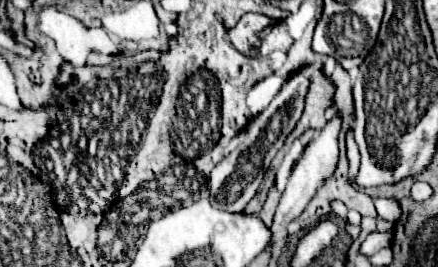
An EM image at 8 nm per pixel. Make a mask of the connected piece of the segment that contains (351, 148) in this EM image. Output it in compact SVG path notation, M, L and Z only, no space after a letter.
M352 129L346 131L346 155L348 155L348 161L350 161L350 167L356 165L358 169L358 163L360 163L360 153L358 153L358 145L354 141L354 133Z

